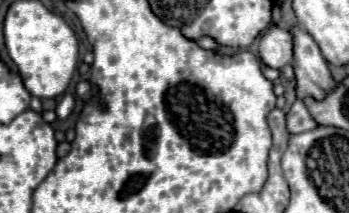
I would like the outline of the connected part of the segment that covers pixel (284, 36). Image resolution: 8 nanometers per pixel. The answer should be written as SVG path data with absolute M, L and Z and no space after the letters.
M270 26L260 38L258 52L266 66L276 70L284 68L292 62L292 34L284 28Z

